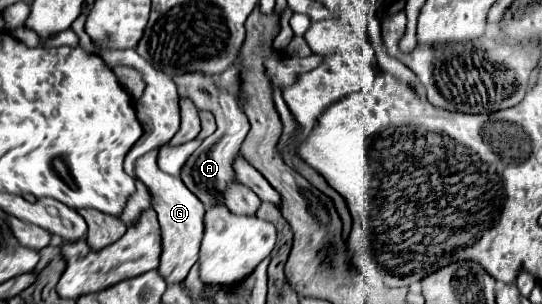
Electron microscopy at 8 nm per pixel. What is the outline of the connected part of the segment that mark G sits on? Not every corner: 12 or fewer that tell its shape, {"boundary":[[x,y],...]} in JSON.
{"boundary":[[137,159],[163,235],[159,273],[181,283],[199,259],[205,205],[159,171]]}

